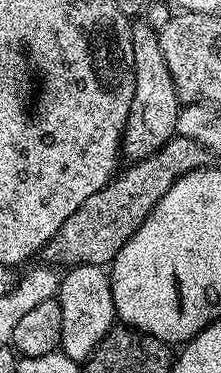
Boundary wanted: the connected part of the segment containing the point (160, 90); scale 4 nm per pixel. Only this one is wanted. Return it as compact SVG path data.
M142 17L132 23L130 45L134 45L134 101L130 101L130 113L126 117L122 151L125 156L129 155L129 160L135 161L150 157L152 153L162 149L172 140L176 135L178 113L182 104L174 87L174 77L170 77L170 68L166 65L166 57L162 53L160 33L150 29L150 25Z

